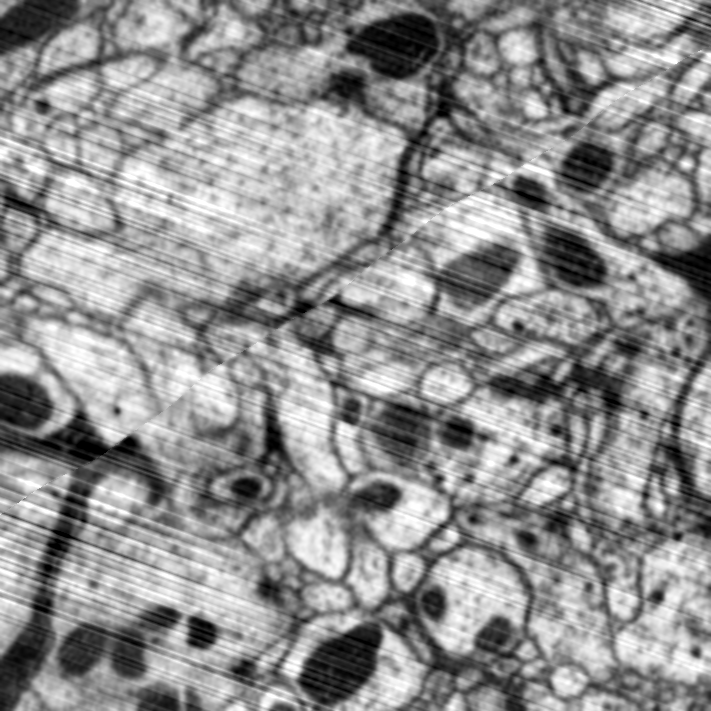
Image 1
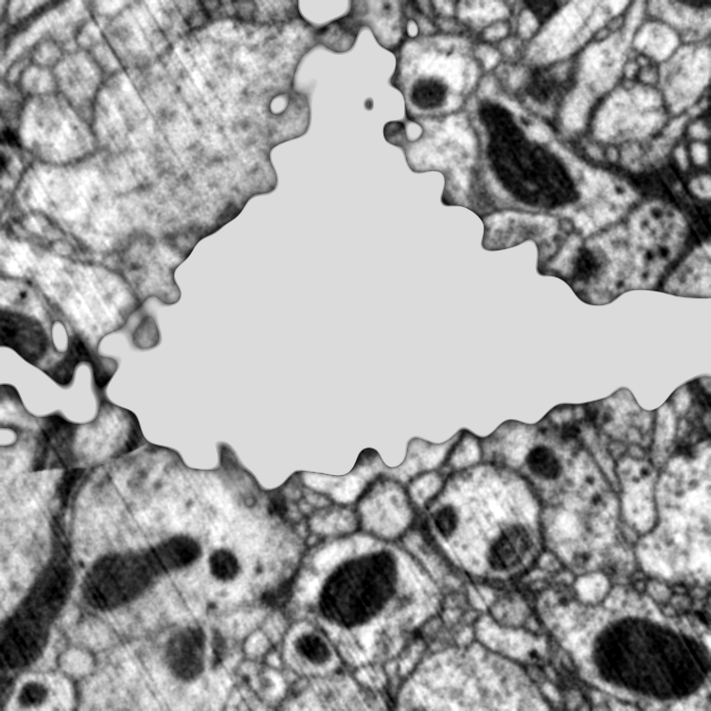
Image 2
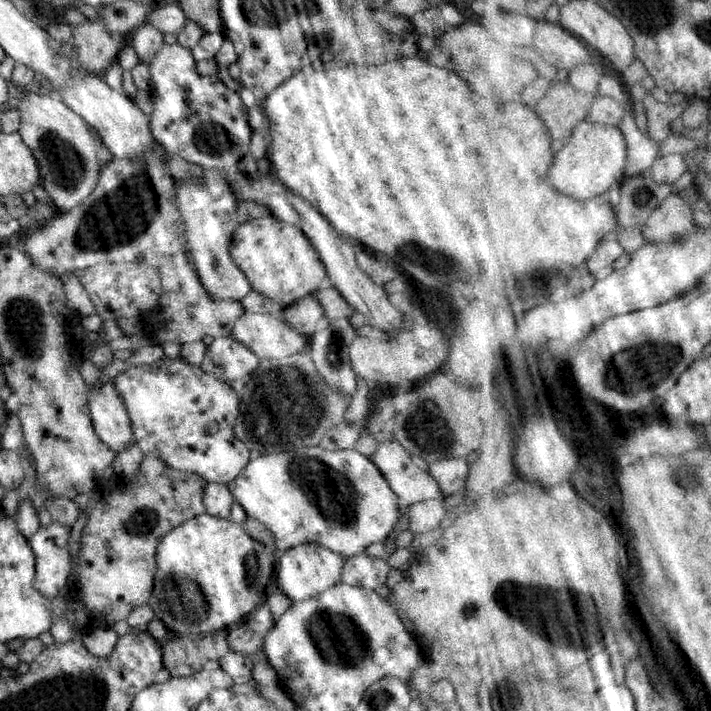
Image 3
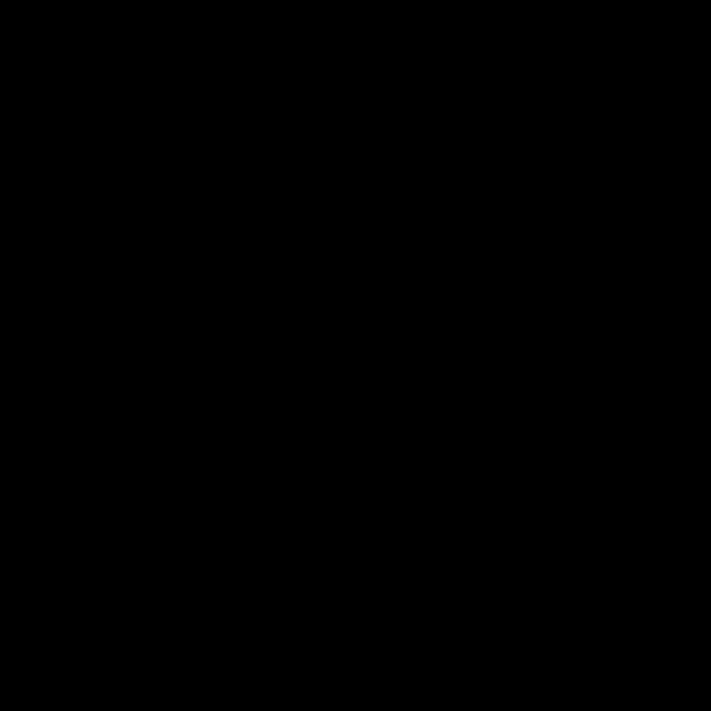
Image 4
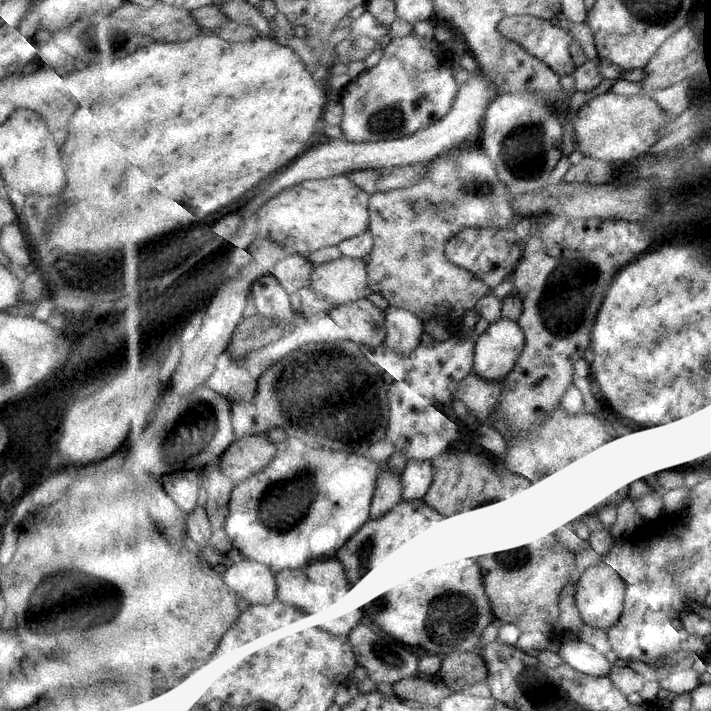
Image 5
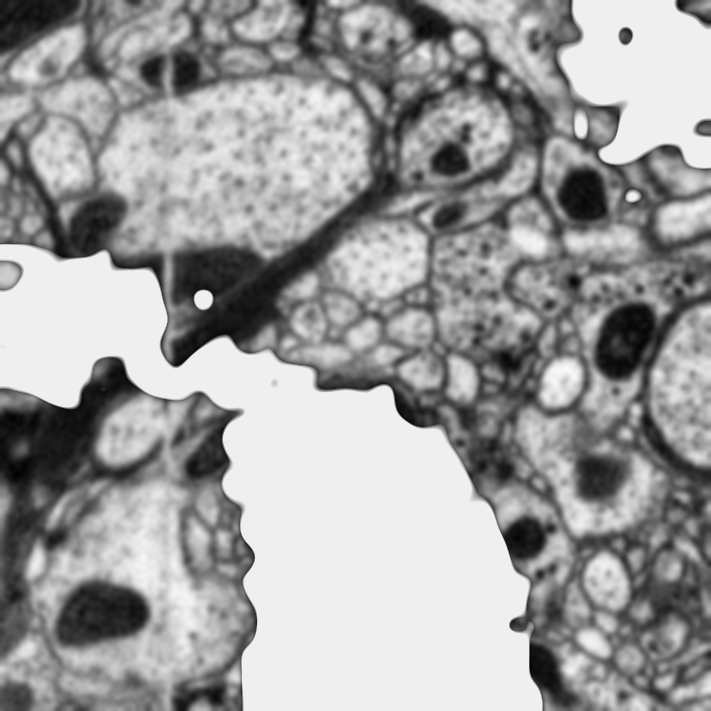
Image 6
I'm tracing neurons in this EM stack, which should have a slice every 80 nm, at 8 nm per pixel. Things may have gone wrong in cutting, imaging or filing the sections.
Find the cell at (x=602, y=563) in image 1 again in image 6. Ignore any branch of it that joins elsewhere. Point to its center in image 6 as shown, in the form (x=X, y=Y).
(x=607, y=579)

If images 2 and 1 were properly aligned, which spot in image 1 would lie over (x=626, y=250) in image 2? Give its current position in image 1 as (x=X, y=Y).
(x=657, y=337)

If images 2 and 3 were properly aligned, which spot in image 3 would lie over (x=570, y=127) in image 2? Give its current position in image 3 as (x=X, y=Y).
(x=72, y=177)

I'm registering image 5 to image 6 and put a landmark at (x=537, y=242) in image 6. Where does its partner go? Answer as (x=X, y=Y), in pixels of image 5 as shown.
(x=479, y=206)

